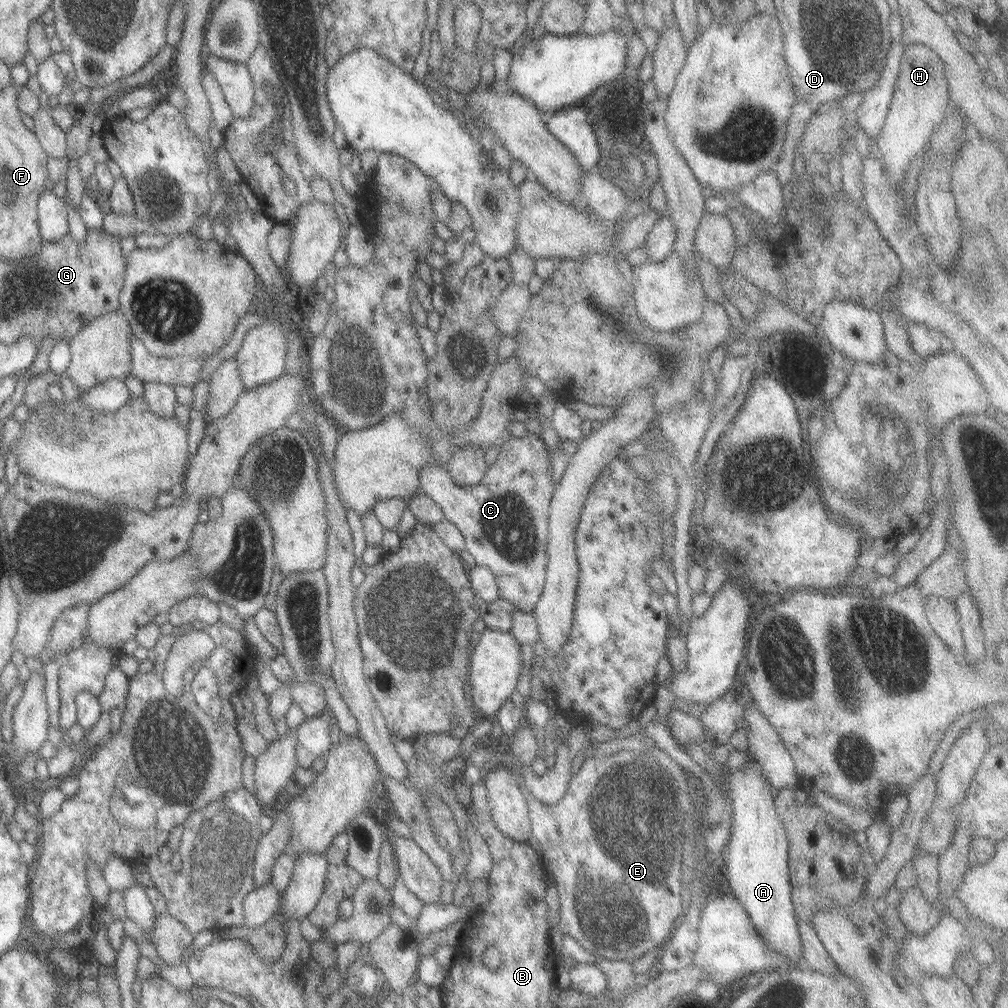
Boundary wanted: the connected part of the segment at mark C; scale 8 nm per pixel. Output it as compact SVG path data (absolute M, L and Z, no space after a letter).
M527 432L520 437L509 436L497 449L499 453L495 461L488 465L475 486L462 487L454 483L443 463L427 463L417 473L418 491L435 502L444 520L459 530L464 550L471 555L475 565L491 572L498 588L498 598L510 602L515 611L529 613L540 598L545 579L548 506L555 482L551 477L546 446L540 435Z

